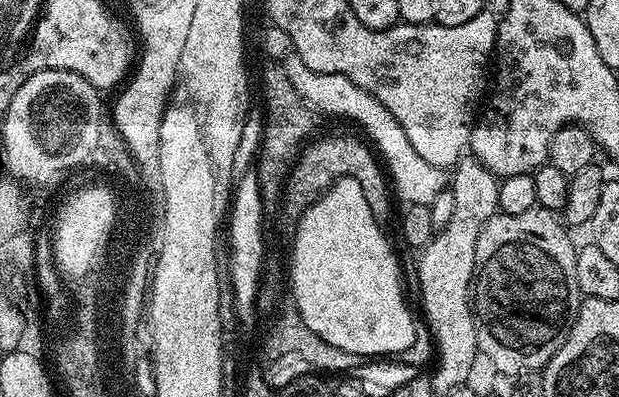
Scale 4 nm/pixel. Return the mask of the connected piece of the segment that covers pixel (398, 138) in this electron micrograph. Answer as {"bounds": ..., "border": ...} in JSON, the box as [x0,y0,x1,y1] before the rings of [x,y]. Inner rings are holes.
{"bounds":[295,77,447,205],"border":[[[347,77],[310,80],[314,81],[295,80],[296,91],[300,91],[304,100],[319,114],[331,113],[334,117],[342,117],[347,113],[352,120],[358,121],[359,127],[367,133],[365,136],[372,142],[377,156],[384,162],[385,168],[388,170],[389,180],[392,182],[393,192],[396,197],[396,192],[398,192],[398,197],[402,203],[406,205],[430,205],[436,199],[436,195],[447,192],[447,170],[427,163],[416,152],[416,147],[412,147],[408,135],[404,135],[404,127],[400,127],[400,123],[392,115],[392,111],[388,111],[388,107],[384,107],[376,98],[368,95],[368,91],[356,87],[356,83],[352,83],[352,79]]]}

